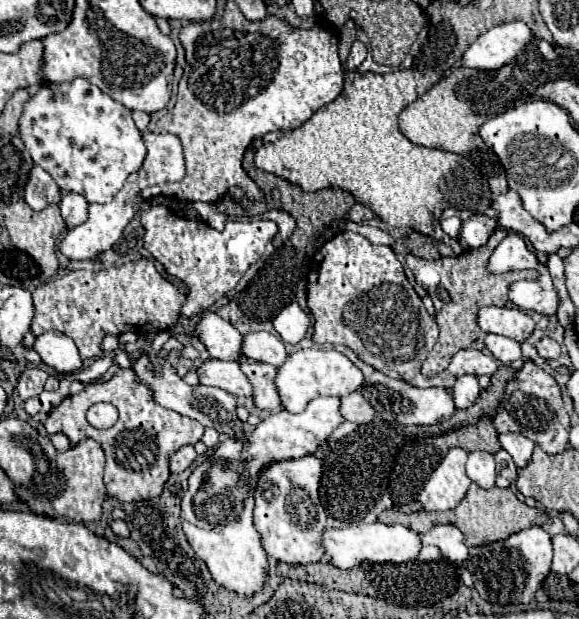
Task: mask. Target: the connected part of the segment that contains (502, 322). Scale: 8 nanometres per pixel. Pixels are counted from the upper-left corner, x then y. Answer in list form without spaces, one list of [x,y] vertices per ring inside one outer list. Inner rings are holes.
[[[485,306],[477,314],[477,324],[483,332],[501,334],[515,342],[525,342],[533,332],[533,320],[529,314],[521,312],[519,308],[497,308]]]

